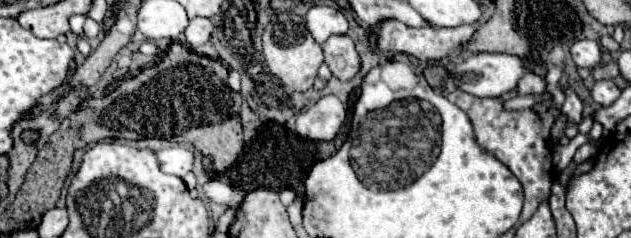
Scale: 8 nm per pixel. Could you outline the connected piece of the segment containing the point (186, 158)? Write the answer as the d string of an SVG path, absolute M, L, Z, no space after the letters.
M174 146L174 148L166 148L156 152L160 168L166 174L174 174L174 176L186 176L192 166L194 166L194 152L190 148L184 146Z

